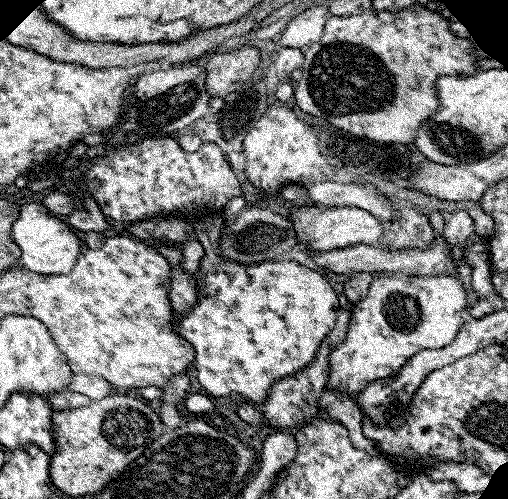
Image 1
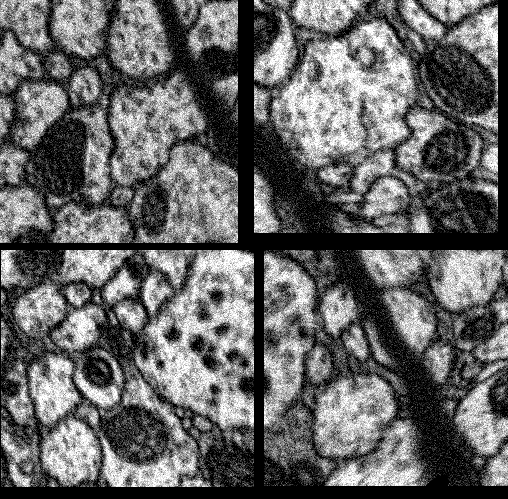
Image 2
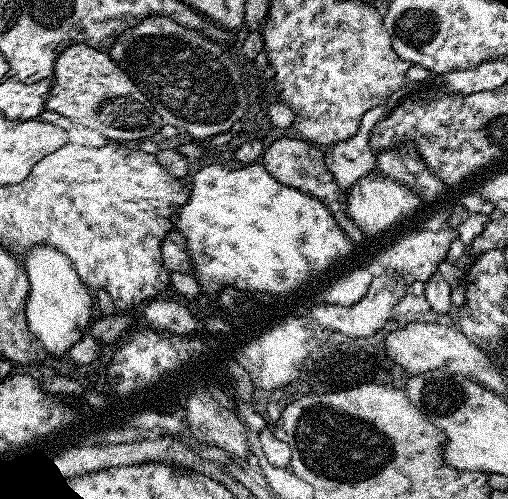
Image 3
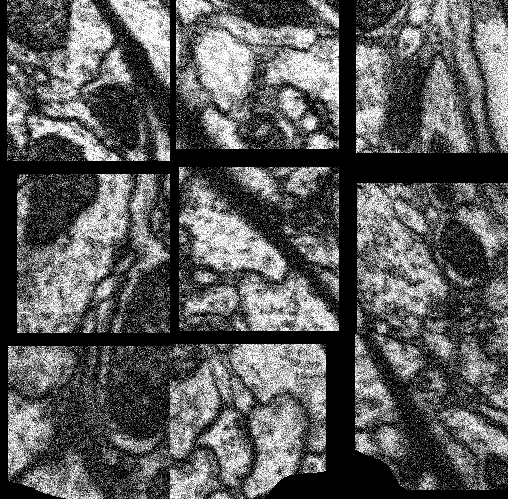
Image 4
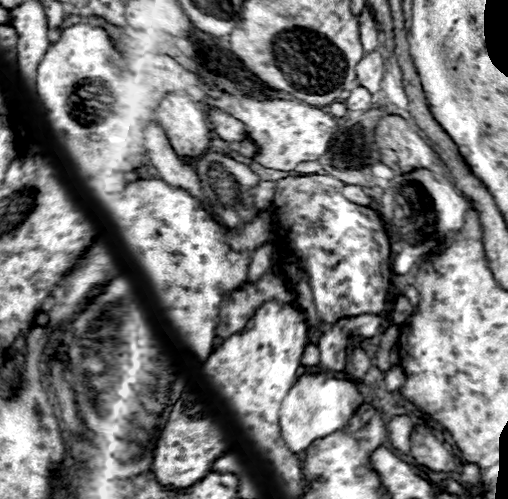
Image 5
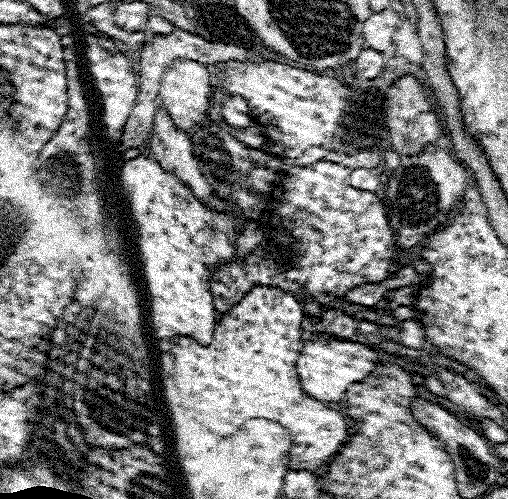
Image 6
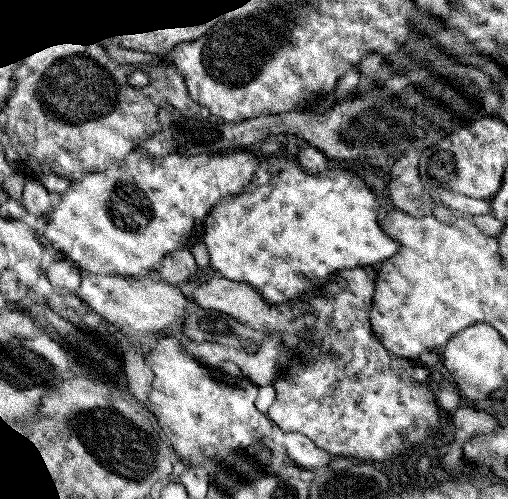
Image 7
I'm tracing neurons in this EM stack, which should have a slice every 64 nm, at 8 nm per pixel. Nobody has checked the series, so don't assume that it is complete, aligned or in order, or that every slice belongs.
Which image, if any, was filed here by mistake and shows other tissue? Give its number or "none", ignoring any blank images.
2

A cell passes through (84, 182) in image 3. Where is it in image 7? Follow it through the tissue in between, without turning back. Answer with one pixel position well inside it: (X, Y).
(446, 279)

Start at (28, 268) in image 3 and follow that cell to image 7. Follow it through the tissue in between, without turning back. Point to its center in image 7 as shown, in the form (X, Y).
(481, 360)

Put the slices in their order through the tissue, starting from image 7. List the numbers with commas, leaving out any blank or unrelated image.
7, 4, 6, 5, 1, 3

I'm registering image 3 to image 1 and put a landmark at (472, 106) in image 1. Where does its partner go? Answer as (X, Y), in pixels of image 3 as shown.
(486, 437)

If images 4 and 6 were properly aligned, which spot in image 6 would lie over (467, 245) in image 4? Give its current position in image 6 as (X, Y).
(426, 198)

